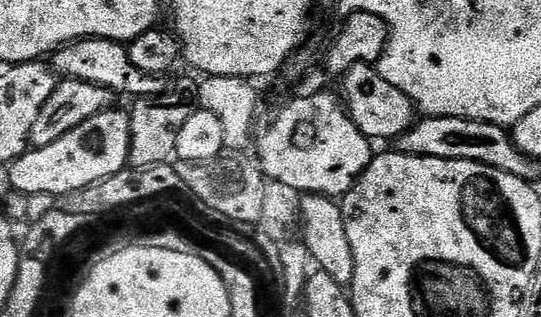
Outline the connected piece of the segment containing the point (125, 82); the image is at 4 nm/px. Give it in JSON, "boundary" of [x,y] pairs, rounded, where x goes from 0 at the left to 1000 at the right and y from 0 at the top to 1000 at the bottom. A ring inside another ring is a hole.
{"boundary":[[[159,120],[113,148],[100,167],[94,202],[118,243],[152,249],[161,262],[183,265],[209,287],[211,300],[240,297],[240,312],[270,309],[307,293],[314,281],[312,246],[274,233],[250,215],[238,186],[238,161],[226,136],[196,120]]]}

